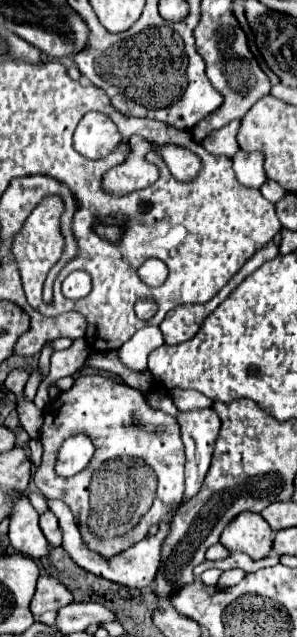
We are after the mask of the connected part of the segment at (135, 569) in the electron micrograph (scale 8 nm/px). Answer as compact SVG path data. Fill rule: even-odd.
M47 500L47 504L49 504L49 510L51 510L51 512L57 516L57 520L59 520L59 528L61 528L61 532L63 532L63 548L69 552L69 556L71 556L81 568L85 568L87 572L91 572L91 574L95 574L95 576L101 576L101 578L107 578L107 580L111 580L111 582L123 584L123 586L127 586L127 588L145 588L145 586L151 586L151 584L153 584L153 578L155 578L155 574L157 574L157 570L159 570L159 564L161 564L163 540L165 540L167 534L169 534L169 522L171 522L171 518L173 518L173 512L179 510L179 506L175 506L175 508L167 514L167 518L161 520L159 532L157 532L155 536L151 536L151 538L147 538L147 540L143 538L141 542L137 542L135 546L131 546L131 548L125 550L123 554L119 554L119 556L115 556L115 558L111 558L111 560L105 560L105 558L101 558L99 554L93 554L93 552L81 542L79 528L77 528L77 524L75 524L75 518L73 518L69 506L65 506L65 502L61 502L61 500Z

